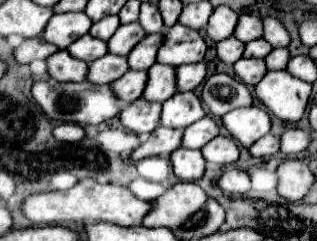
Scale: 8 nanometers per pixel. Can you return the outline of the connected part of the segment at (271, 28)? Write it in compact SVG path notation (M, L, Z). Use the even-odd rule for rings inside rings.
M264 18L262 24L264 24L264 36L262 38L268 40L272 44L272 48L288 46L290 36L288 36L286 28L280 24L280 20L276 20L276 18Z

